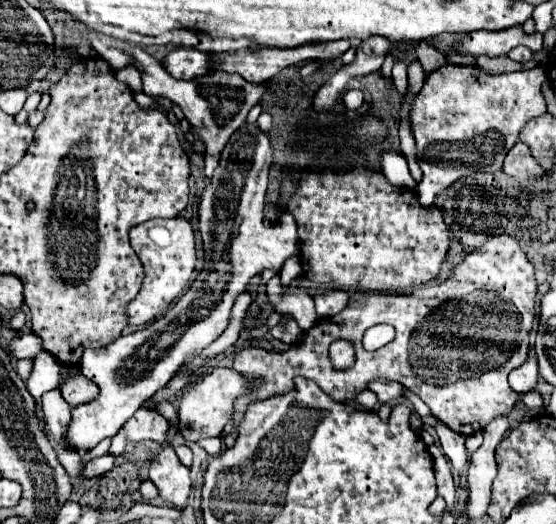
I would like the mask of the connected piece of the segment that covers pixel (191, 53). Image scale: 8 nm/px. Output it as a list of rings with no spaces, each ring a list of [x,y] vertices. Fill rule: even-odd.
[[[177,48],[165,58],[163,66],[171,76],[199,78],[199,76],[207,74],[207,70],[211,66],[211,58],[209,58],[209,54],[199,52],[195,48]]]

